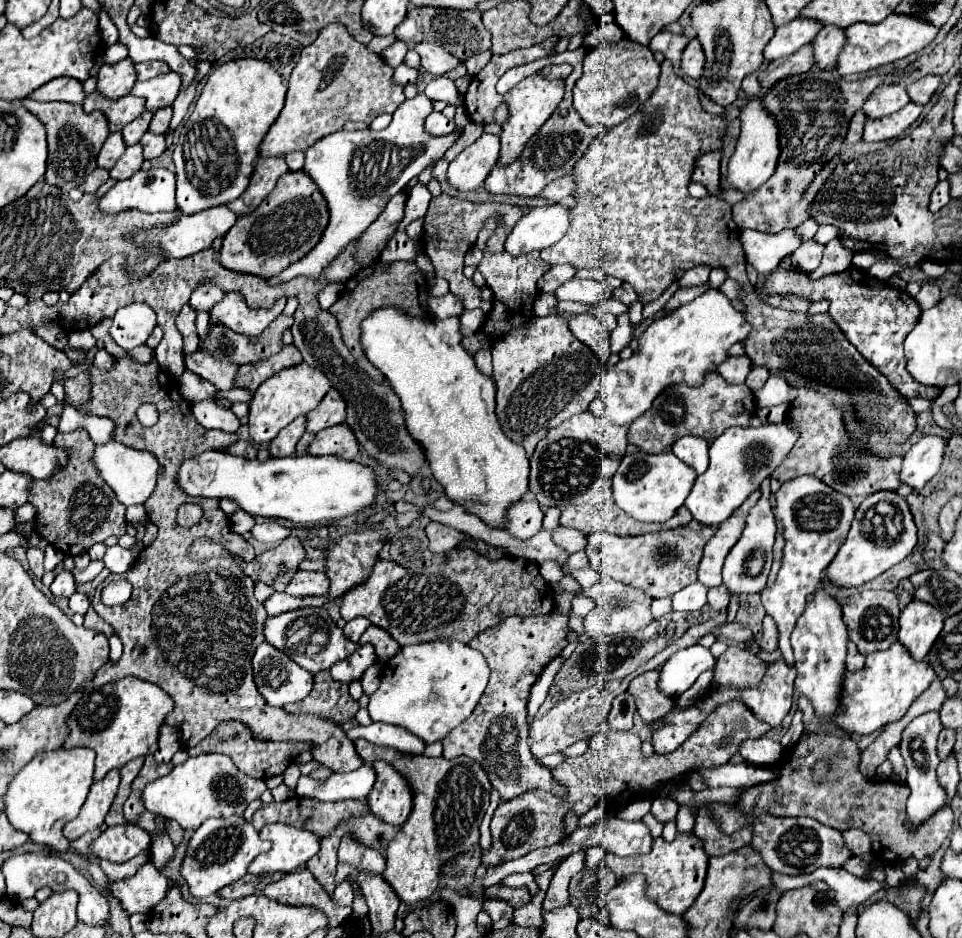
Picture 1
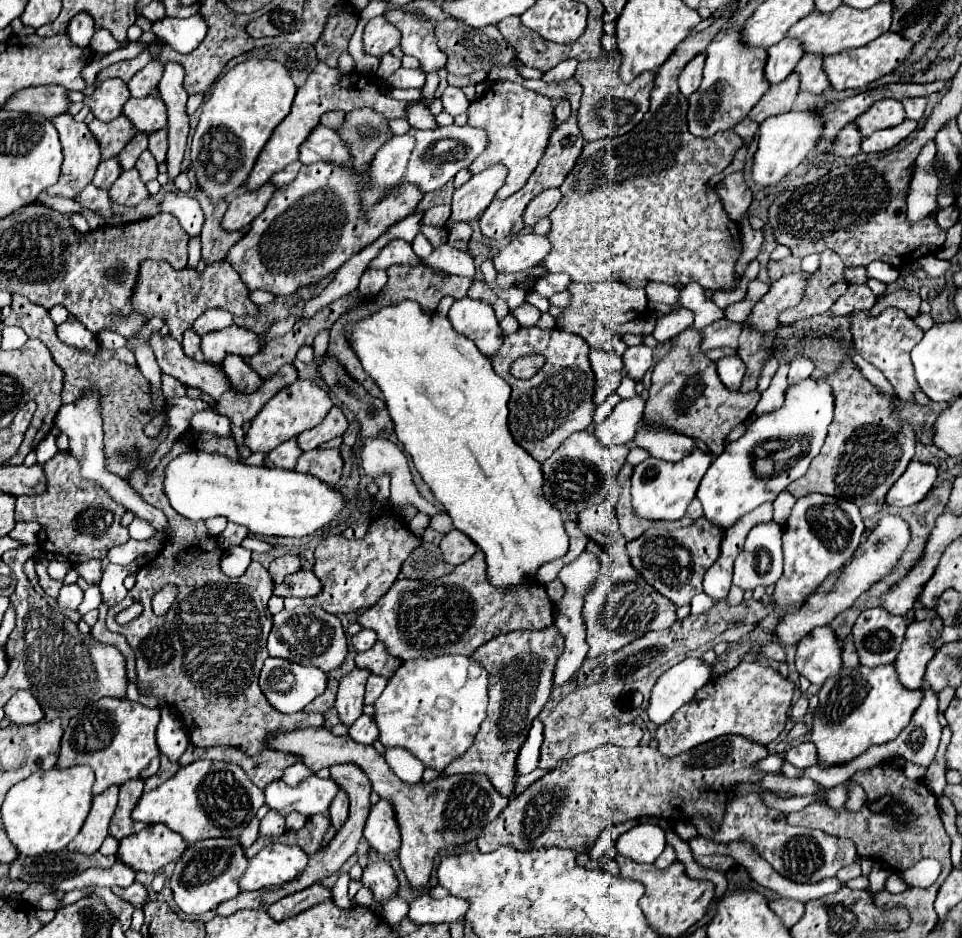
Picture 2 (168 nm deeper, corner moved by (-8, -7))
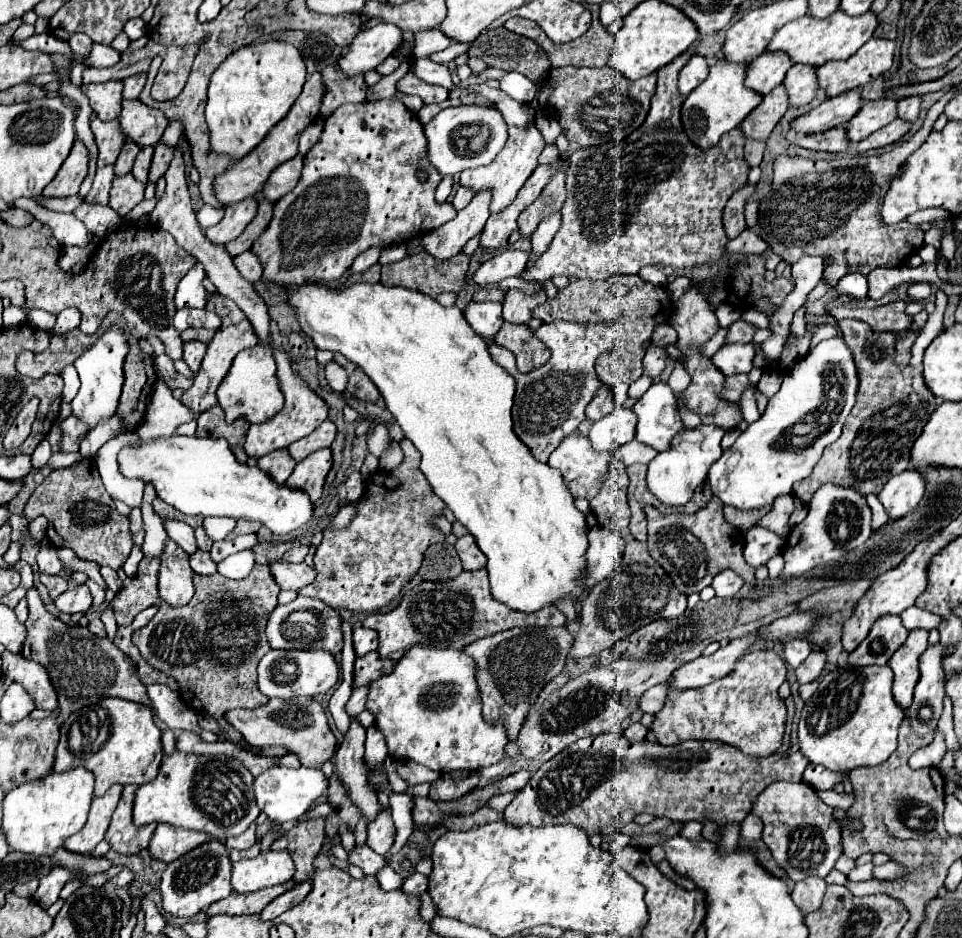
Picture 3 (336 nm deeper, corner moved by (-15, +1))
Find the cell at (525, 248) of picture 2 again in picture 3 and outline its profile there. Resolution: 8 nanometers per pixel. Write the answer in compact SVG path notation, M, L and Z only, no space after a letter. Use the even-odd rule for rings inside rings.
M505 249L503 253L497 253L489 261L485 261L473 273L473 283L479 287L497 285L507 277L519 275L527 267L527 261L529 261L529 253L517 251L517 249Z

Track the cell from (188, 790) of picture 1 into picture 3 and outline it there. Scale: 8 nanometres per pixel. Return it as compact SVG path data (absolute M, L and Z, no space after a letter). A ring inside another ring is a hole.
M173 751L171 755L163 757L155 781L141 785L137 789L135 801L133 801L133 823L137 827L149 825L149 823L167 823L173 827L203 831L215 839L241 835L259 815L259 809L253 799L253 779L255 777L233 757L225 757L225 755L205 757L205 755Z

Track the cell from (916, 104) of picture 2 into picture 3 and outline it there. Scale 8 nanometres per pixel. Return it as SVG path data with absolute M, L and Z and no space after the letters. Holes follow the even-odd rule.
M903 97L903 99L897 101L897 117L913 123L919 117L919 107L921 107L919 97Z

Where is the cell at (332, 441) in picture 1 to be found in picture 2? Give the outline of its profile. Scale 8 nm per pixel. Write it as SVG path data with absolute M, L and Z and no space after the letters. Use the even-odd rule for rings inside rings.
M316 447L312 451L302 453L302 457L296 463L296 471L312 473L314 477L330 485L338 483L338 479L342 477L342 469L344 469L344 461L338 447L334 449Z

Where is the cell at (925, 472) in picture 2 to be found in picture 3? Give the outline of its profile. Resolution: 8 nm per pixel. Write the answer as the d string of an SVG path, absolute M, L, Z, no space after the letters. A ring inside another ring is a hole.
M903 471L883 487L883 491L877 495L881 505L885 507L889 521L901 519L907 513L911 513L925 491L925 481L921 479L919 471Z

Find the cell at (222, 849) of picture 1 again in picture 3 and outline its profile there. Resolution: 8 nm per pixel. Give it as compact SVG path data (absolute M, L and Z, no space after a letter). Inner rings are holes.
M213 839L197 847L195 851L189 851L187 855L169 863L161 875L159 891L161 891L163 911L185 919L193 917L199 911L205 911L211 903L231 895L229 877L231 877L231 861L229 861L229 851L223 843Z

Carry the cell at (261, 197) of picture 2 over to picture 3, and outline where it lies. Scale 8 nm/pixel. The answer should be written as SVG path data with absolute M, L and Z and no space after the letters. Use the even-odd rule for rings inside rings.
M243 199L239 203L233 203L225 209L225 217L221 223L217 223L215 227L205 229L205 237L215 243L215 245L227 245L231 243L235 237L239 237L243 233L243 229L249 225L249 221L255 217L257 213L257 201L255 199Z

